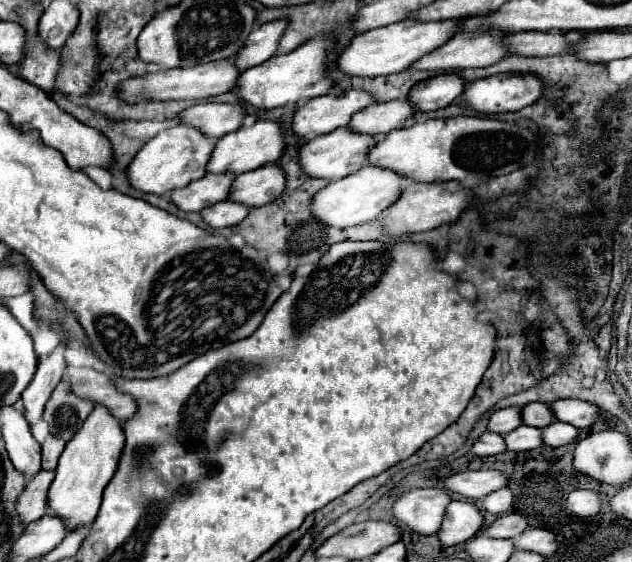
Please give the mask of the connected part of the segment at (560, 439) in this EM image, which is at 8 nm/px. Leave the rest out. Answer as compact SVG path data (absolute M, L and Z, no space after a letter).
M554 421L552 425L542 429L542 441L544 441L544 445L550 445L550 447L568 445L576 439L576 435L578 435L576 427L568 425L568 423L560 423L560 421Z

